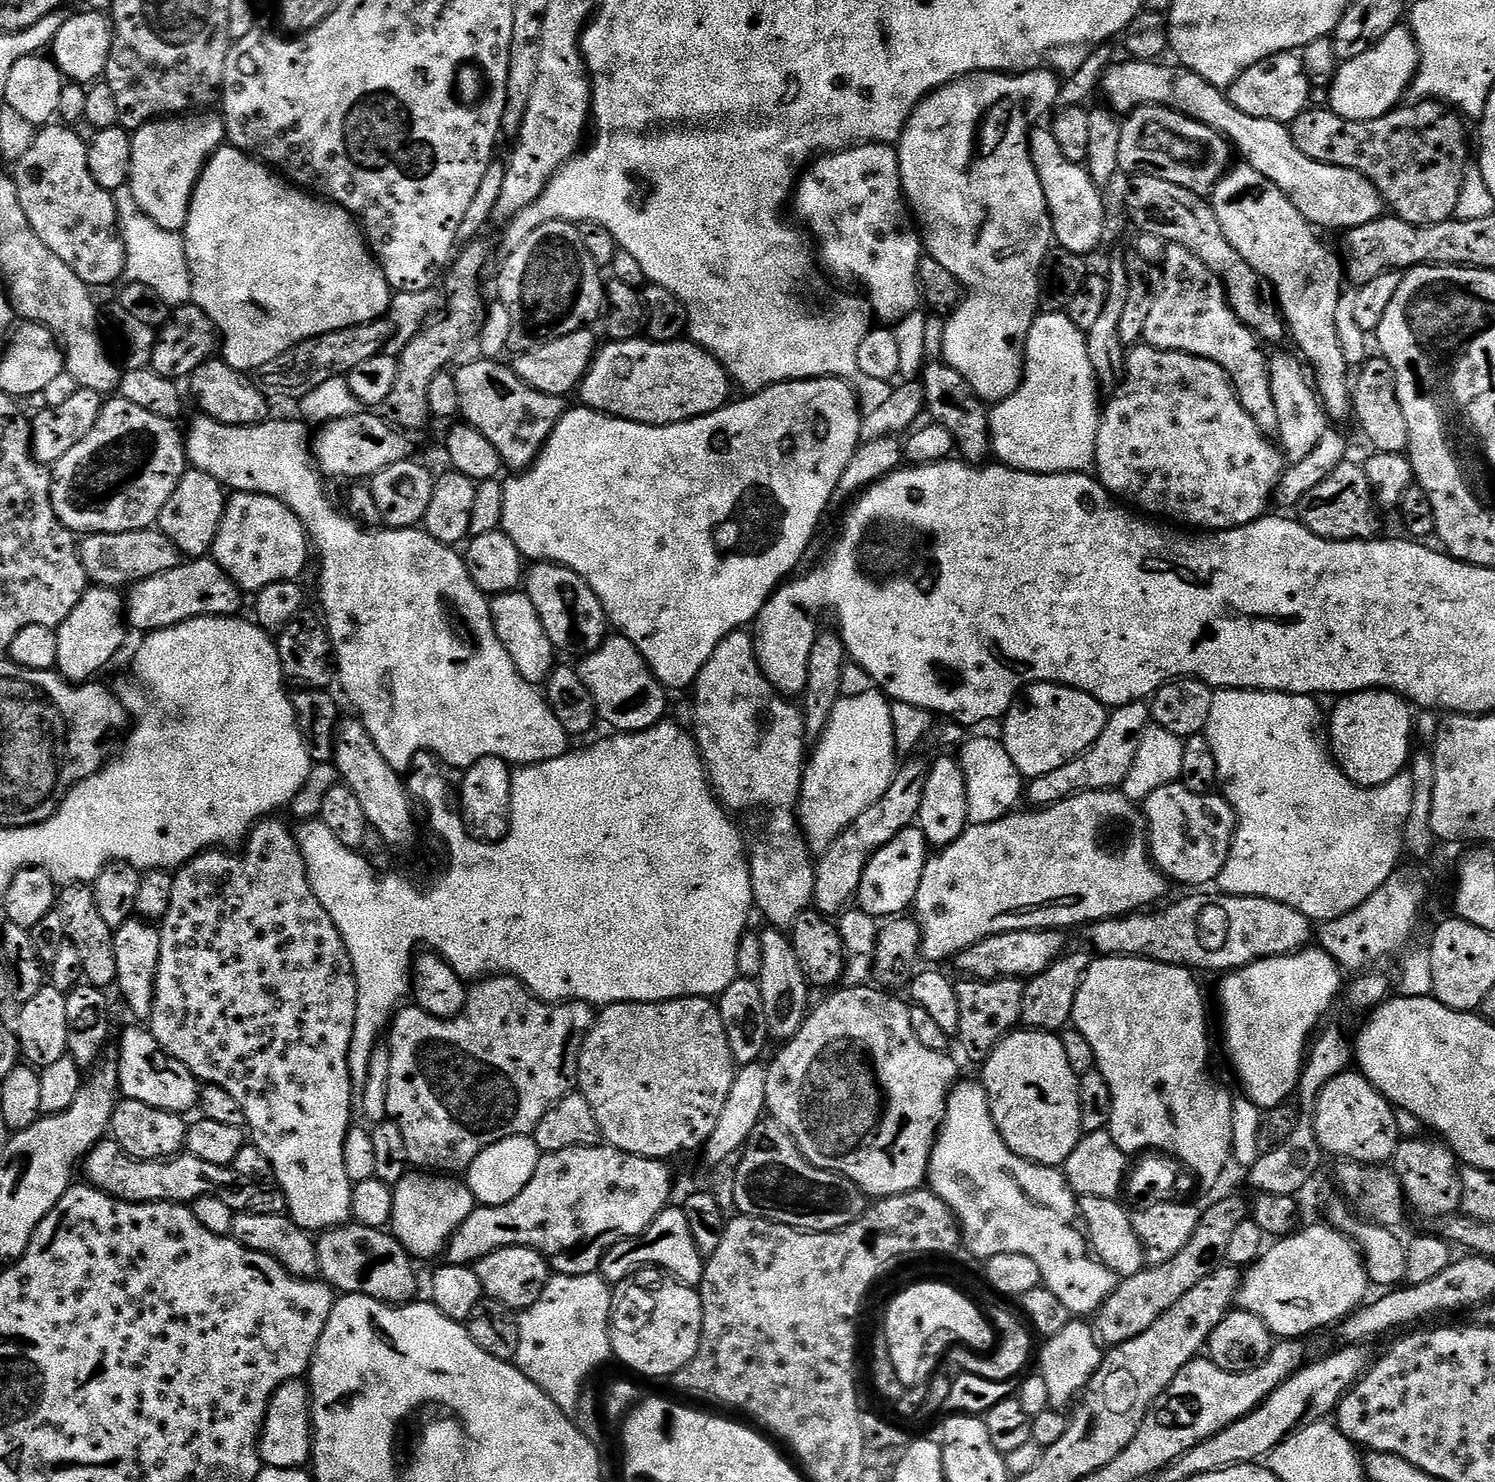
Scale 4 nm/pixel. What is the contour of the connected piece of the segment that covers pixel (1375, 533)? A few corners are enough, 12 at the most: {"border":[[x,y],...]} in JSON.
{"border":[[1359,463],[1340,464],[1298,506],[1327,540],[1379,537],[1380,516]]}

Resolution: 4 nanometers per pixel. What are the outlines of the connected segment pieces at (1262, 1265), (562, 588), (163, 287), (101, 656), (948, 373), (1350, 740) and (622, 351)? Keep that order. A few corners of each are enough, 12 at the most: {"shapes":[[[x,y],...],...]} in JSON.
{"shapes":[[[1327,1223],[1275,1241],[1238,1304],[1308,1338],[1365,1303],[1351,1236]],[[536,562],[526,591],[561,653],[598,650],[610,621],[574,570]],[[131,188],[114,194],[124,276],[170,306],[192,300],[179,231],[158,226]],[[90,586],[56,629],[55,671],[87,684],[124,648],[126,600]],[[943,362],[925,363],[927,415],[959,459],[993,451],[989,405]],[[1387,690],[1344,694],[1330,751],[1360,788],[1405,771],[1409,701]],[[691,339],[612,340],[579,403],[639,424],[723,408],[728,371]]]}

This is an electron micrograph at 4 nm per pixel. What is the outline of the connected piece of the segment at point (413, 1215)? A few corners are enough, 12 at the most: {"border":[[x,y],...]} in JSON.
{"border":[[409,1170],[390,1231],[413,1258],[445,1251],[478,1207],[463,1179]]}

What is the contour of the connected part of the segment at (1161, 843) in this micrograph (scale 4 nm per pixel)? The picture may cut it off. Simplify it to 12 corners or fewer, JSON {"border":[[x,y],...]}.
{"border":[[1177,782],[1143,801],[1152,862],[1212,884],[1236,837],[1220,794]]}

